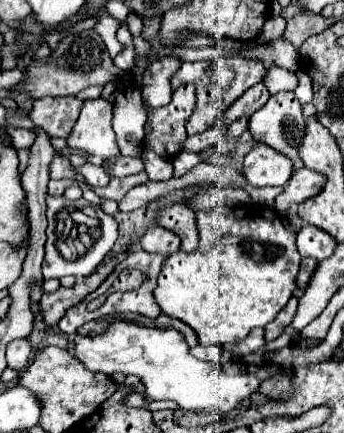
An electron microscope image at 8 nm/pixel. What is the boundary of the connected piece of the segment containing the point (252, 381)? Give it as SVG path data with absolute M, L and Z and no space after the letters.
M114 322L102 334L94 338L74 338L76 358L92 372L108 374L136 374L146 386L148 400L176 400L182 410L202 410L202 412L236 412L244 398L250 398L262 380L276 372L276 366L258 368L246 366L244 362L210 364L190 356L184 336L172 328L146 328L130 322Z

